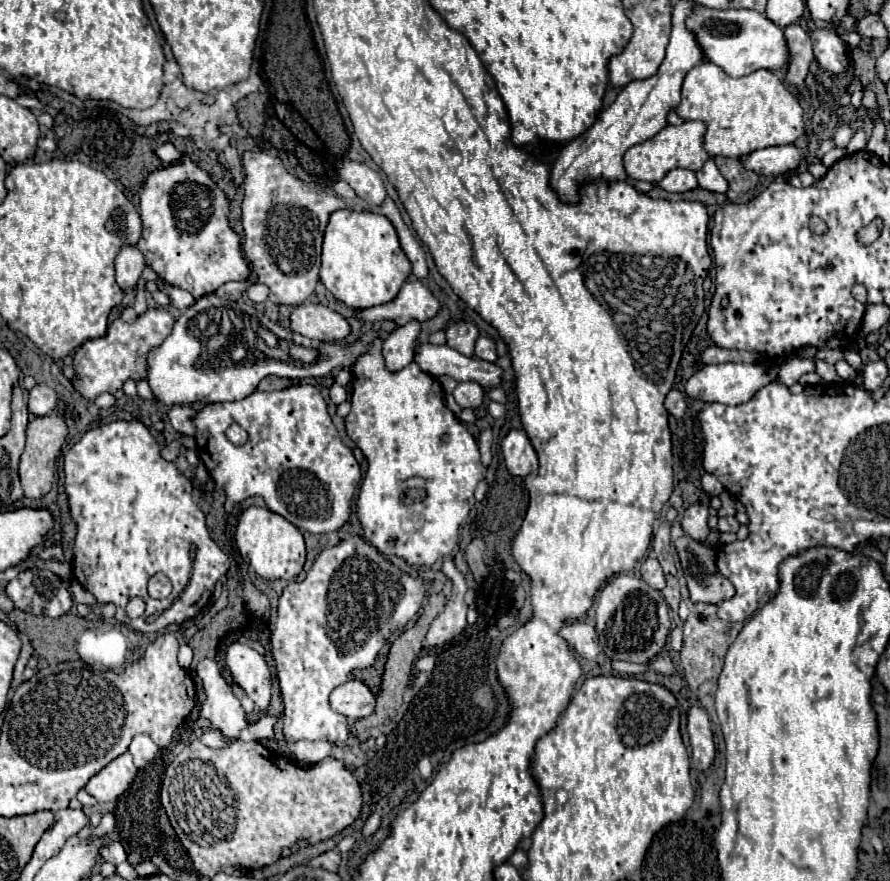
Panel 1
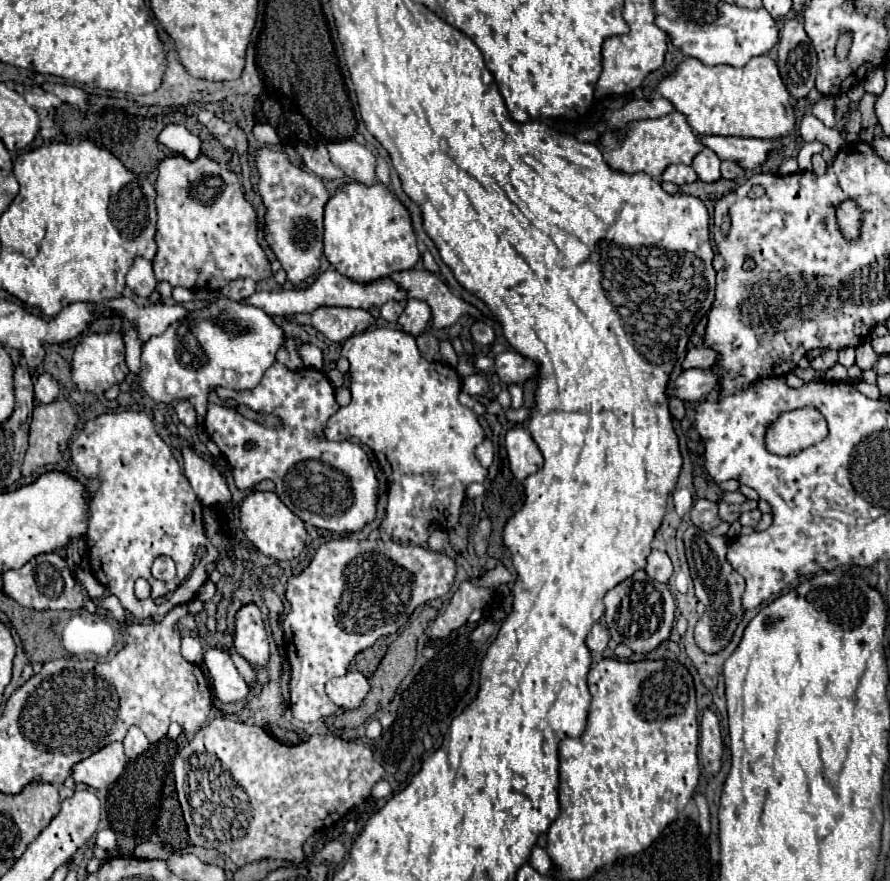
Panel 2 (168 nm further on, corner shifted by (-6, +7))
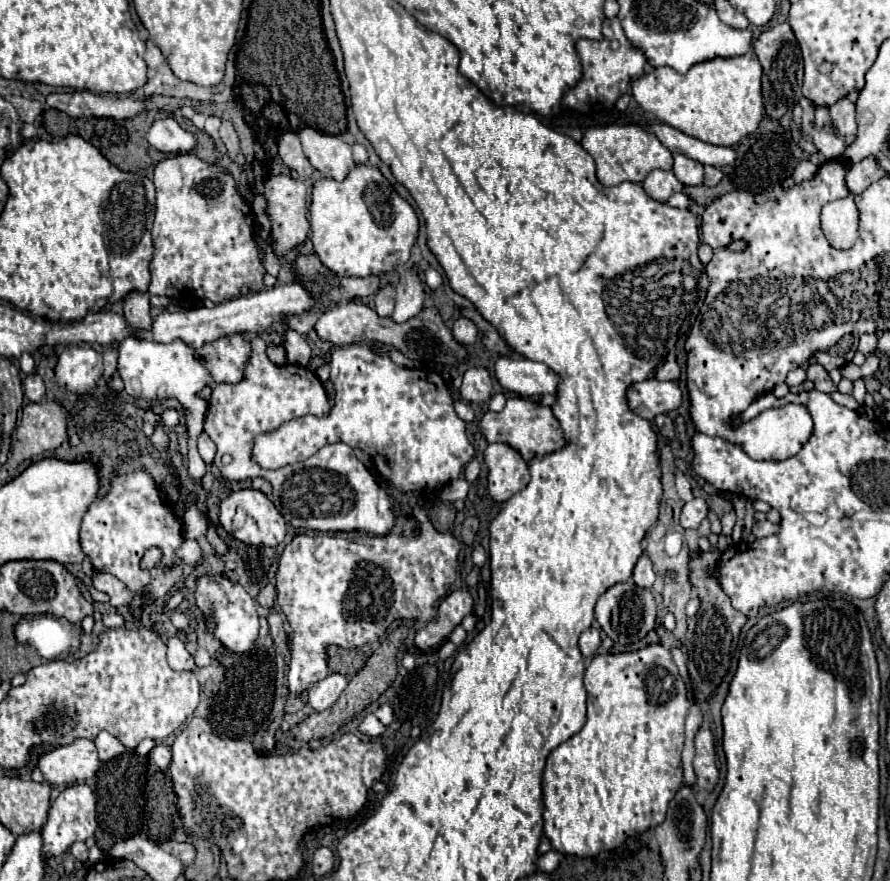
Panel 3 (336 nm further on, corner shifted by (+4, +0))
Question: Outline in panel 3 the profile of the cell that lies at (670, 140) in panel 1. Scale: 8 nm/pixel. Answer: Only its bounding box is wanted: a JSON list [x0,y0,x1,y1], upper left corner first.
[580,124,672,186]

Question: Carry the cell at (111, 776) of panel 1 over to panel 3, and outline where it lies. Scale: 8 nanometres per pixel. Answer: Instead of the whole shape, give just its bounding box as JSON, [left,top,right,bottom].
[36,738,100,786]

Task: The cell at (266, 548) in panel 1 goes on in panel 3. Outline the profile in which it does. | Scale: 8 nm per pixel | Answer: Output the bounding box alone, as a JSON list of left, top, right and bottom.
[218,488,286,546]

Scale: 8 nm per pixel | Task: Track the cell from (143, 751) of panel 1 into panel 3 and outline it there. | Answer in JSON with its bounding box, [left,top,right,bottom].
[94,732,126,762]

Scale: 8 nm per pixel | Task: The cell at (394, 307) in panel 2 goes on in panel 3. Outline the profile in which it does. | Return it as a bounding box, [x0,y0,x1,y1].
[374,284,396,316]

